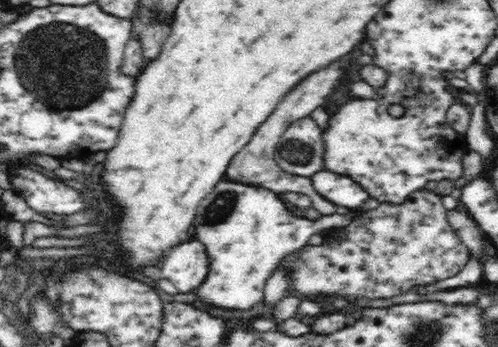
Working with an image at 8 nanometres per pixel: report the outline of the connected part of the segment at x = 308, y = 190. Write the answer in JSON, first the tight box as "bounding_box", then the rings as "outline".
{"bounding_box":[224,65,340,216],"outline":[[[332,65],[330,69],[324,69],[322,73],[314,73],[314,77],[308,77],[306,81],[302,81],[302,85],[298,85],[298,89],[290,91],[282,101],[280,105],[276,107],[276,111],[256,129],[256,133],[252,135],[250,143],[246,143],[234,157],[232,161],[228,163],[228,169],[224,173],[224,179],[228,179],[230,184],[240,183],[240,185],[250,185],[252,187],[266,189],[276,195],[284,194],[288,192],[304,193],[312,199],[312,205],[316,211],[320,211],[322,216],[332,216],[334,213],[338,213],[337,205],[334,205],[332,201],[328,201],[326,197],[320,197],[315,192],[312,179],[302,179],[298,176],[290,176],[282,169],[279,168],[275,161],[276,148],[278,142],[281,140],[282,134],[289,128],[289,125],[300,119],[300,117],[306,117],[310,115],[316,107],[320,107],[324,103],[324,97],[330,95],[330,91],[334,89],[336,85],[336,79],[340,77],[340,69],[338,65]]]}

